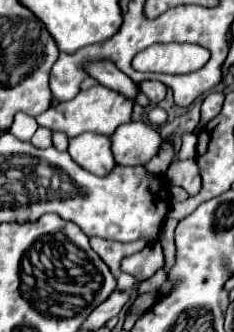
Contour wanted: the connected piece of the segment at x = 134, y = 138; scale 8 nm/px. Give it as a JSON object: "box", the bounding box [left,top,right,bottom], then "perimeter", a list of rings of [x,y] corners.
{"box":[110,122,162,166],"perimeter":[[[126,122],[116,128],[110,136],[112,140],[112,154],[116,164],[136,166],[146,164],[162,144],[162,136],[146,122]]]}

